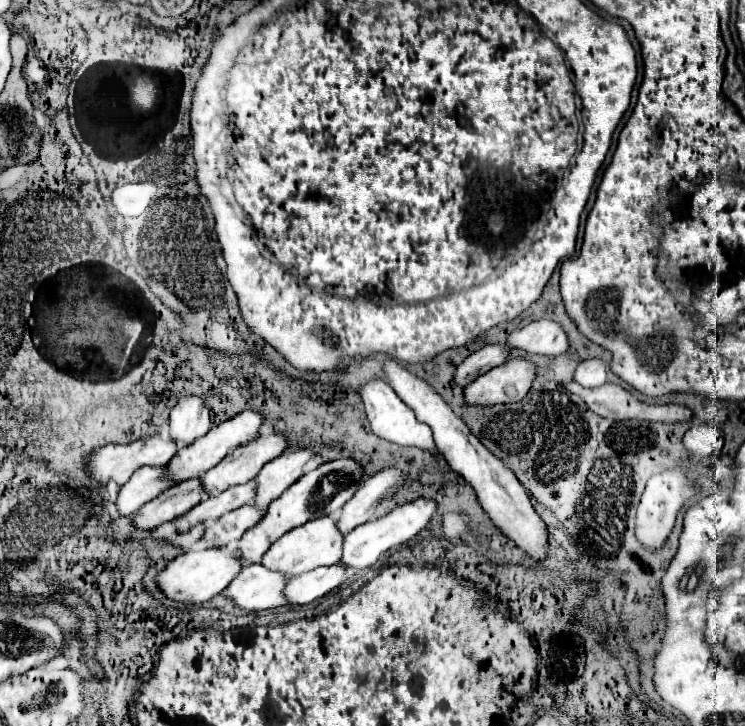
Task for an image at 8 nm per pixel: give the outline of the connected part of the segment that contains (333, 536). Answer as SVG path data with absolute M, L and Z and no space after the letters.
M322 516L316 520L310 520L308 524L294 528L292 532L280 536L276 544L264 554L262 566L274 572L280 572L286 578L296 578L302 572L310 572L318 566L332 566L340 560L340 550L342 550L342 538L344 534L338 532L336 520L332 516Z

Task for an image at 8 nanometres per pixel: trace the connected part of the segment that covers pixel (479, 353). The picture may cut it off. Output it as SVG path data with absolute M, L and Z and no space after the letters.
M490 344L484 346L480 350L476 350L474 354L470 354L454 372L454 384L464 388L470 382L474 382L478 376L486 374L488 370L504 364L506 358L506 350L508 346L500 346L500 344Z

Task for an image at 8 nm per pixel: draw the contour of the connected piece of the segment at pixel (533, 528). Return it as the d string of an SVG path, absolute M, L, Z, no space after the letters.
M386 360L384 372L388 376L390 386L396 390L396 394L408 406L412 406L412 410L416 410L416 416L424 424L428 424L432 428L436 446L444 450L446 462L450 464L450 468L456 474L460 474L472 486L478 504L482 506L486 516L494 522L494 526L500 530L500 534L504 534L508 540L512 540L516 544L516 548L524 554L524 560L528 560L532 564L546 560L548 558L548 528L546 528L544 520L538 516L538 512L534 510L534 506L530 502L530 494L524 490L524 486L518 482L518 478L512 474L512 470L480 444L480 440L468 430L468 426L462 422L462 418L458 418L452 412L452 408L442 400L442 396L436 394L426 382L422 382L418 376L404 370L402 366L398 366L392 360Z

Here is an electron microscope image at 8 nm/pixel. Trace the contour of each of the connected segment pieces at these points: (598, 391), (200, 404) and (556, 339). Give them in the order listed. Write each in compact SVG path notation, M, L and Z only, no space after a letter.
M576 382L566 384L568 392L580 396L586 406L596 412L598 416L612 418L612 420L644 420L644 422L688 422L692 412L684 406L650 406L636 400L630 392L620 388L618 384L602 384L596 388L584 388Z
M200 396L178 398L178 404L170 412L170 436L180 446L192 444L192 440L204 436L210 430L210 414Z
M534 320L508 336L508 346L540 356L560 356L568 350L568 336L554 320Z

